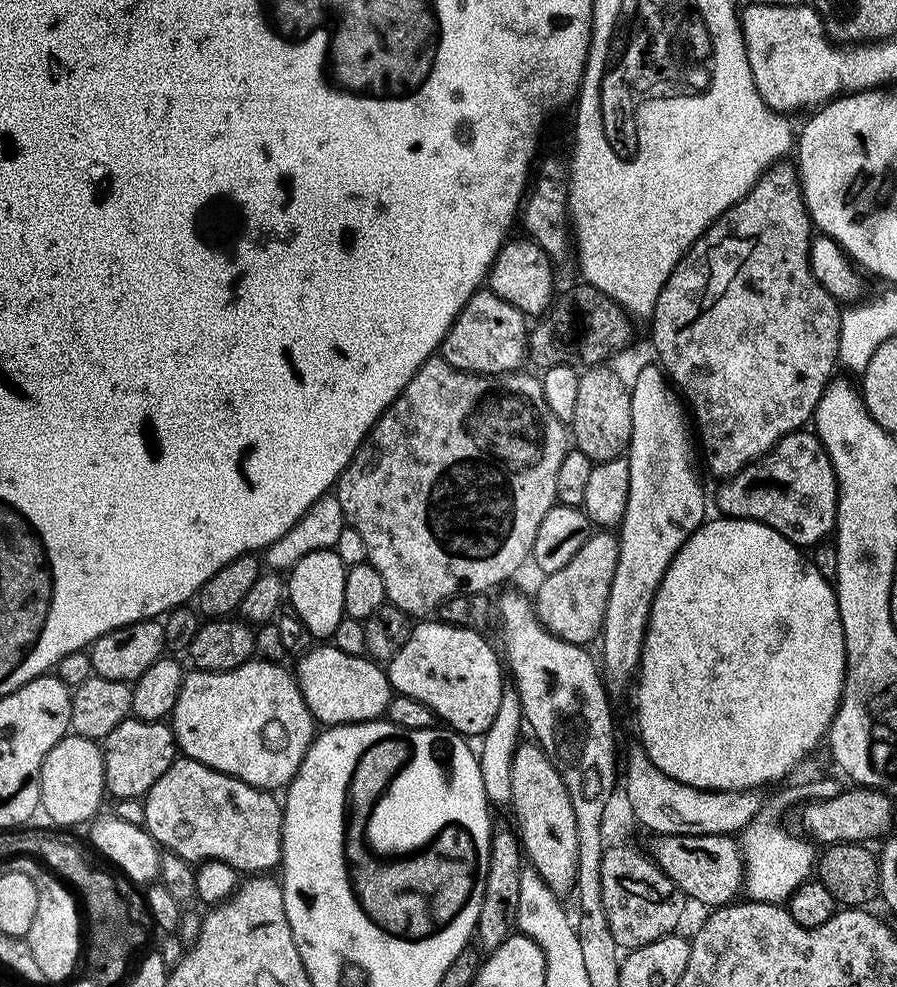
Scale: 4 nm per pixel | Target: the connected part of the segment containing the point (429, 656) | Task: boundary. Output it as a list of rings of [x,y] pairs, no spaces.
[[[420,622],[413,627],[406,646],[402,646],[402,650],[398,650],[398,654],[394,654],[394,658],[387,661],[388,680],[399,695],[418,698],[418,702],[430,706],[437,721],[443,722],[451,731],[465,738],[483,737],[484,732],[490,730],[490,722],[494,722],[494,714],[498,714],[498,702],[502,702],[506,687],[506,672],[502,667],[501,657],[498,652],[496,657],[496,652],[488,645],[487,638],[482,633],[475,632],[472,626],[443,622],[424,623],[428,622]]]

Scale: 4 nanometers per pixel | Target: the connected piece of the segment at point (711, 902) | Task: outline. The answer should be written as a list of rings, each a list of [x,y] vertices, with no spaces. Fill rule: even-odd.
[[[653,835],[650,855],[655,864],[678,886],[689,901],[705,904],[705,909],[733,903],[744,887],[744,854],[733,837]]]

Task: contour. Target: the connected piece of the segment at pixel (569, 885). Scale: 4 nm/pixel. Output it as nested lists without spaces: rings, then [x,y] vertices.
[[[521,742],[514,750],[514,762],[510,766],[510,811],[520,823],[518,837],[527,863],[543,878],[551,892],[564,898],[568,891],[573,891],[578,866],[578,826],[574,806],[556,764],[539,743],[531,743]]]

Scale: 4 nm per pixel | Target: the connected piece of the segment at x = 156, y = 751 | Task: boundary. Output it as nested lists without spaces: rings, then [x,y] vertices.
[[[123,720],[102,741],[104,750],[104,786],[109,797],[119,800],[135,800],[170,770],[178,758],[176,736],[171,723],[162,720]]]

